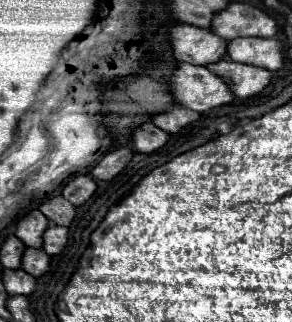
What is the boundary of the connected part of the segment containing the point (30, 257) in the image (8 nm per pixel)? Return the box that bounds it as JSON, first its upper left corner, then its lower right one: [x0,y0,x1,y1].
[22,248,50,276]

